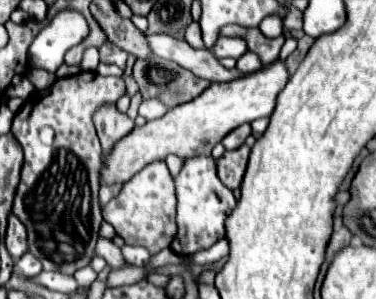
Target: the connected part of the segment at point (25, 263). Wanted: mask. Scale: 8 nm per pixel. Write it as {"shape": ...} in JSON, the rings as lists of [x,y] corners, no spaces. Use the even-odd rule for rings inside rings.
{"shape":[[[30,253],[22,255],[20,261],[16,263],[16,267],[18,267],[26,277],[34,277],[34,275],[38,275],[38,261],[34,261],[34,257],[30,257]]]}

